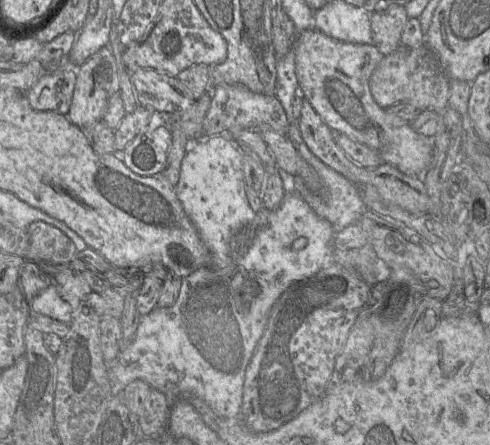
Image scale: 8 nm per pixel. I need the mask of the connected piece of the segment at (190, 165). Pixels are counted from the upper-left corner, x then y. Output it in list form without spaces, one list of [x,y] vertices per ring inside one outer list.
[[[222,134],[190,140],[192,143],[182,160],[179,180],[175,189],[186,214],[209,245],[208,261],[195,271],[180,275],[178,292],[170,307],[165,310],[153,310],[150,314],[140,317],[134,340],[128,346],[122,348],[116,360],[108,365],[108,377],[112,386],[112,395],[121,394],[123,389],[134,380],[142,380],[149,384],[151,388],[164,393],[168,402],[175,394],[184,393],[205,402],[218,416],[233,419],[239,418],[241,415],[246,369],[261,337],[268,328],[275,312],[297,283],[308,272],[332,256],[332,241],[334,241],[335,228],[328,220],[318,216],[295,191],[286,192],[282,202],[275,209],[262,208],[259,211],[254,211],[250,207],[246,195],[243,153],[239,149],[240,146],[237,146],[234,140],[229,140]]]

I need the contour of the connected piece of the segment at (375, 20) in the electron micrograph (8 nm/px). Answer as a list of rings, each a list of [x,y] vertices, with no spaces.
[[[392,5],[370,14],[373,44],[384,55],[392,54],[400,45],[401,34],[409,19],[405,6]]]

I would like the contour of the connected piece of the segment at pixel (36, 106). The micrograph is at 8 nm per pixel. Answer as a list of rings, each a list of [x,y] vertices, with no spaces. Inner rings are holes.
[[[73,67],[44,75],[26,93],[30,106],[36,111],[54,111],[67,115],[76,78],[76,69]]]

